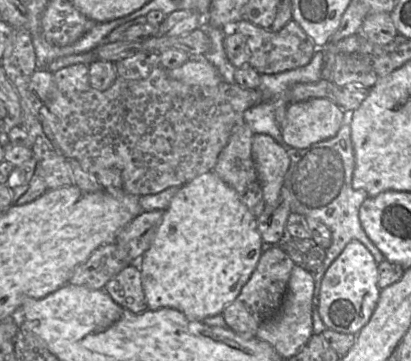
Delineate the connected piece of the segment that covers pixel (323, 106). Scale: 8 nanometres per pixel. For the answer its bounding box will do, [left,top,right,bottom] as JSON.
[281,98,353,149]

